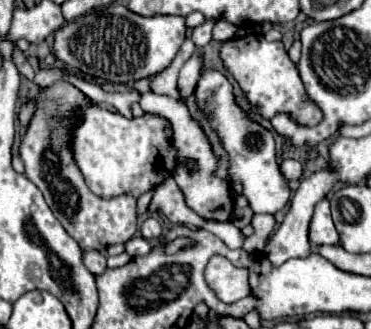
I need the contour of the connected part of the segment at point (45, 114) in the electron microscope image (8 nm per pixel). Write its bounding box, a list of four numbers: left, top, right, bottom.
[19,80,137,252]

